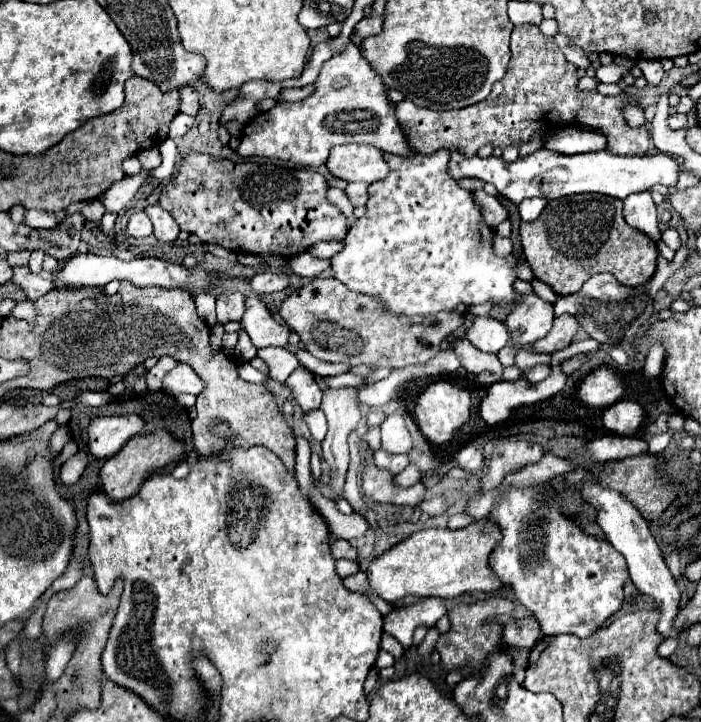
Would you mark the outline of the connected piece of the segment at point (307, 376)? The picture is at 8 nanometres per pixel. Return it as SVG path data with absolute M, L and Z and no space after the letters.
M297 368L289 378L287 378L287 386L291 388L297 404L303 410L315 410L321 406L321 398L323 392L319 390L313 374L305 368Z

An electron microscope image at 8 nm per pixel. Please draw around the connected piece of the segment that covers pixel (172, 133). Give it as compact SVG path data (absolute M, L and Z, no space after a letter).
M179 112L175 118L173 118L173 122L171 122L171 130L169 130L169 138L181 138L185 132L189 132L191 128L193 128L193 124L195 124L195 118L193 116L187 116L187 114L183 114L183 112Z

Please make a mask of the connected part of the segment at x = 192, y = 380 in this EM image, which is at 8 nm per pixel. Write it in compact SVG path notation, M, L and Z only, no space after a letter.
M177 364L177 368L173 368L165 376L163 390L167 394L193 394L193 396L197 396L203 392L203 380L197 376L195 370L191 370L191 366Z

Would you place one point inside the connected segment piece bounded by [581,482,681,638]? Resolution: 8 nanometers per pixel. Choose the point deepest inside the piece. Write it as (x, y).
(624, 527)

